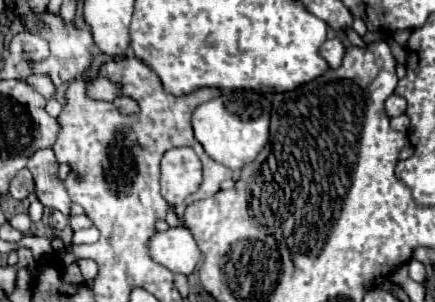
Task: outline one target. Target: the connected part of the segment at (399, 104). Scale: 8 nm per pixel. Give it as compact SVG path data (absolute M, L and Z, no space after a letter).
M392 94L388 100L386 100L386 114L392 118L392 116L402 116L406 114L406 100L398 94Z

